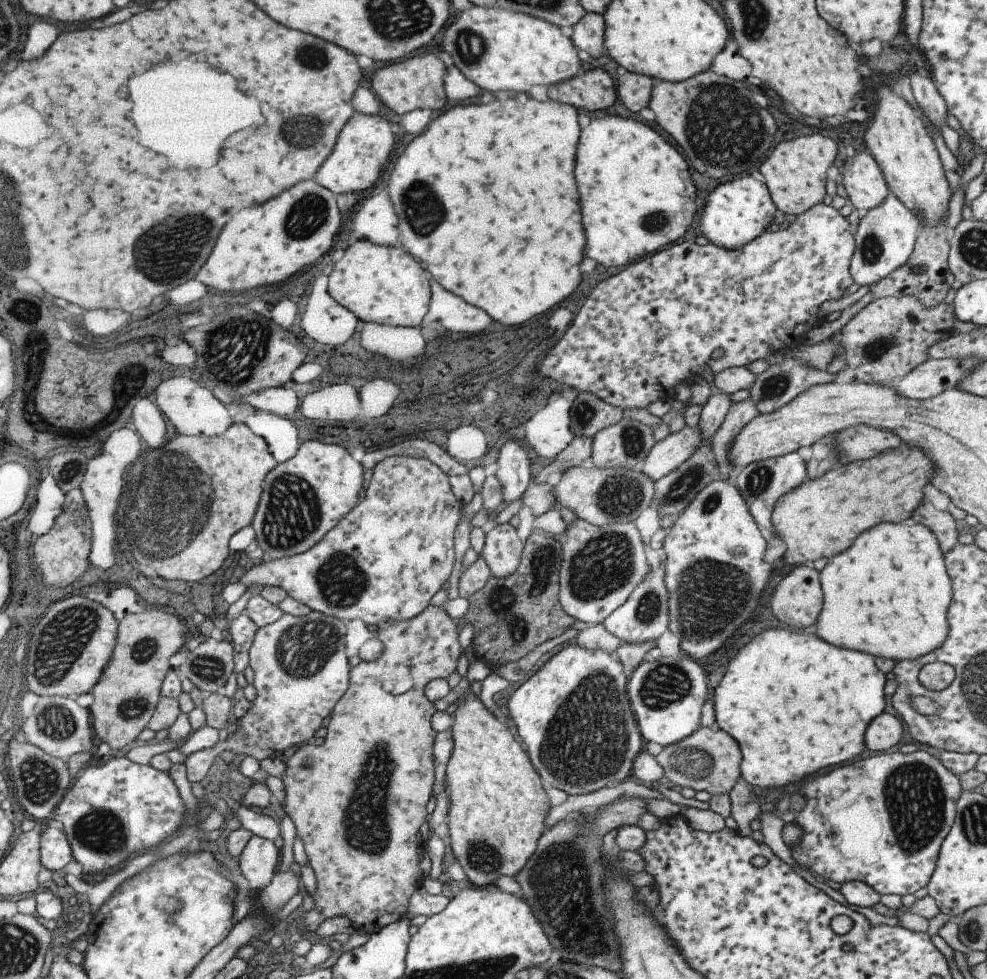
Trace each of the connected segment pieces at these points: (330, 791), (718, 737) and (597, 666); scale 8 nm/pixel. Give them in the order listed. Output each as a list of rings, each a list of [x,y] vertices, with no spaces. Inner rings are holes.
[[[429,606],[419,617],[412,618],[412,620],[395,621],[392,619],[391,622],[387,622],[385,628],[377,636],[383,642],[383,654],[374,661],[361,661],[352,668],[349,690],[347,690],[345,696],[341,698],[336,709],[332,712],[324,743],[319,746],[311,744],[301,746],[285,763],[285,772],[281,776],[285,792],[283,808],[285,808],[285,812],[293,820],[297,835],[304,844],[307,858],[316,874],[316,891],[313,894],[309,894],[314,900],[315,906],[305,913],[302,925],[300,926],[302,934],[307,935],[307,938],[311,941],[317,938],[315,932],[319,930],[319,926],[325,920],[335,918],[335,916],[348,918],[351,920],[355,930],[372,935],[386,926],[392,925],[394,922],[405,919],[409,914],[409,905],[413,896],[423,887],[425,878],[423,877],[423,872],[421,872],[421,856],[425,854],[426,848],[425,844],[422,843],[420,845],[417,840],[419,840],[419,830],[425,824],[427,814],[429,814],[429,810],[427,810],[429,798],[434,795],[434,789],[436,788],[435,746],[436,736],[439,734],[435,732],[435,728],[431,724],[431,718],[435,716],[438,708],[436,703],[427,696],[426,686],[435,679],[448,680],[451,674],[455,672],[457,660],[459,660],[461,651],[463,651],[461,642],[459,642],[459,632],[455,618],[447,612],[445,606],[444,608]],[[305,758],[309,758],[309,766],[305,766]]]
[[[702,727],[688,737],[662,747],[655,757],[664,772],[663,781],[669,786],[687,786],[693,790],[705,790],[709,794],[728,794],[740,777],[742,754],[740,746],[726,732]]]
[[[579,643],[576,646],[569,646],[557,652],[535,674],[511,693],[506,702],[509,720],[513,722],[516,733],[521,737],[521,742],[524,742],[525,746],[528,746],[529,758],[532,759],[533,766],[536,767],[540,777],[549,786],[552,786],[555,790],[561,790],[561,792],[565,792],[567,795],[587,794],[588,792],[599,790],[599,788],[605,788],[609,784],[615,785],[622,782],[621,780],[630,774],[632,762],[637,753],[643,750],[644,743],[628,701],[626,682],[627,678],[622,671],[622,666],[616,660],[614,654],[609,655],[605,651],[599,651],[595,647],[590,649]]]

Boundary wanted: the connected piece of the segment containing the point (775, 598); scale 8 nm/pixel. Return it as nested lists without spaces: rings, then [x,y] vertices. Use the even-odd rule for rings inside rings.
[[[810,564],[795,566],[776,586],[770,602],[779,622],[799,631],[811,626],[823,602],[818,572]]]

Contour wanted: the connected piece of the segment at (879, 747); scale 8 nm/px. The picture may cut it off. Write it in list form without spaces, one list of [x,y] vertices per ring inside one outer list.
[[[882,712],[878,714],[872,721],[869,721],[864,732],[865,748],[873,750],[873,752],[885,752],[889,748],[893,748],[903,736],[903,726],[899,718]]]

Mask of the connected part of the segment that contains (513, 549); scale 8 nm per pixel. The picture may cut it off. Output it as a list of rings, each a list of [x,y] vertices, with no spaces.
[[[503,523],[489,530],[479,556],[487,561],[491,577],[504,579],[516,572],[517,564],[520,564],[521,548],[524,546],[519,542],[515,530],[508,523]]]

